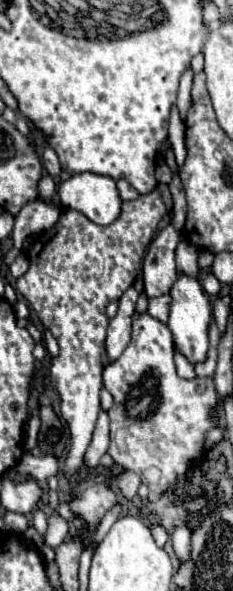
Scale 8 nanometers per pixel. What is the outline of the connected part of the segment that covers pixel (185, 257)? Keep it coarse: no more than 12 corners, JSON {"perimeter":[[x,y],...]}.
{"perimeter":[[181,237],[175,259],[187,275],[197,275],[197,247]]}

